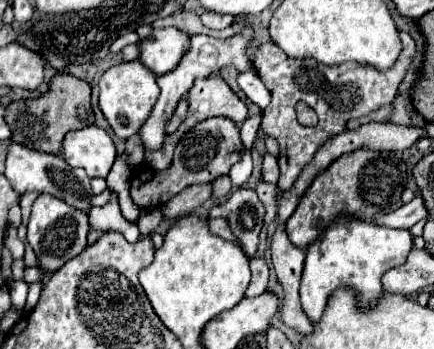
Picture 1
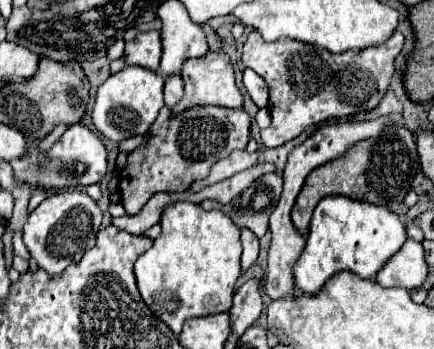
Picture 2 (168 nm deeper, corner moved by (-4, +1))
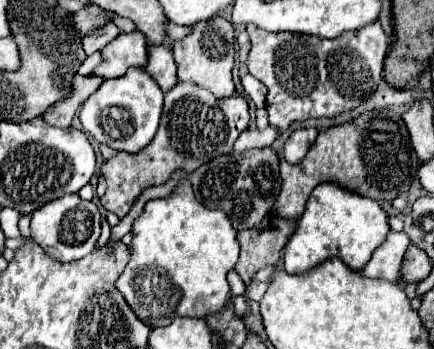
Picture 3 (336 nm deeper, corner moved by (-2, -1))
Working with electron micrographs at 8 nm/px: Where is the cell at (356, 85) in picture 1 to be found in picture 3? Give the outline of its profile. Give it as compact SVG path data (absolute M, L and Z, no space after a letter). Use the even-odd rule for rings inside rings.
M380 22L368 24L358 32L346 32L346 36L334 40L290 32L270 34L254 24L248 24L246 32L252 42L246 66L252 76L266 84L270 126L280 134L286 132L292 122L322 116L334 118L362 106L382 80L384 58L390 48Z

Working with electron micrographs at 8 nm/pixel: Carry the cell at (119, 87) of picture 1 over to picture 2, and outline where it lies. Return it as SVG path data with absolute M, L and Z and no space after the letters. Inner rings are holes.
M126 66L118 74L112 74L98 88L92 110L92 124L104 138L114 142L146 134L152 122L156 120L160 108L164 106L162 88L164 88L164 78L158 72L152 72L142 66Z

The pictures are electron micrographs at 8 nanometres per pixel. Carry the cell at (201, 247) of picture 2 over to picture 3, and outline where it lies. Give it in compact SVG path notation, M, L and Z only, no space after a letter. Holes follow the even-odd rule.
M182 180L170 198L146 202L144 214L134 222L132 232L132 258L122 276L118 278L118 290L126 296L126 302L144 324L150 324L152 328L168 326L178 316L206 318L224 310L226 300L230 298L226 274L238 262L240 244L228 216L196 202L194 194L190 192L188 180Z

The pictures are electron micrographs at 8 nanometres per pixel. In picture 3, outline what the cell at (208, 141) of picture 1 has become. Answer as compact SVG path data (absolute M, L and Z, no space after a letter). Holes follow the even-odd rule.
M178 82L164 96L164 112L154 140L136 154L118 152L114 160L104 162L100 174L106 176L108 190L100 198L102 206L108 212L114 212L118 218L124 218L146 188L164 184L176 170L194 172L202 164L208 164L210 160L228 154L236 138L248 128L248 122L250 112L242 96L218 100L196 84Z

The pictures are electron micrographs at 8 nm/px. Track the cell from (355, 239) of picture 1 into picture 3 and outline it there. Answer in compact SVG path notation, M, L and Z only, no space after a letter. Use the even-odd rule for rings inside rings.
M320 184L312 190L296 232L284 248L284 270L288 274L306 274L328 258L340 258L350 270L362 270L374 250L386 240L388 232L388 214L378 202L352 194L336 184Z

